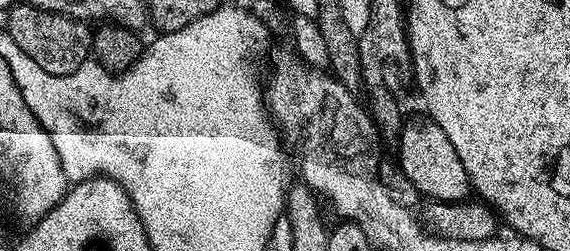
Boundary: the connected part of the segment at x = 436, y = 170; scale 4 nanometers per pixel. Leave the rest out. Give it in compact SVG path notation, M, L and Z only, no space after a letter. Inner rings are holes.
M428 113L413 115L401 124L401 133L395 140L396 158L407 177L411 177L411 185L426 200L439 203L460 203L471 195L467 169L463 169L463 161L459 161L459 153L455 153L455 145L447 138L447 133L439 129L439 125Z

